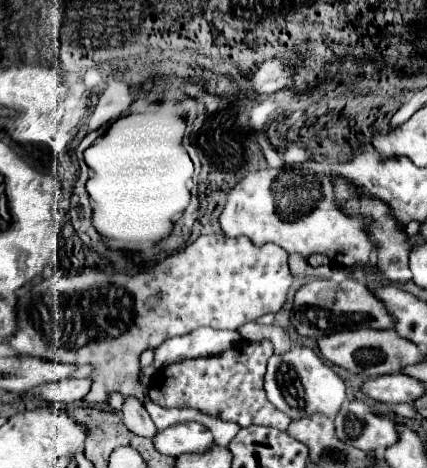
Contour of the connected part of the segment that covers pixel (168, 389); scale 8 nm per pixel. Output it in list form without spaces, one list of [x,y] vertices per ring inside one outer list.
[[[239,341],[237,347],[225,351],[223,355],[173,363],[151,377],[149,397],[161,407],[191,407],[221,421],[239,423],[241,427],[265,425],[285,431],[291,419],[285,413],[279,413],[267,401],[263,391],[263,373],[271,355],[273,353],[269,341]]]

